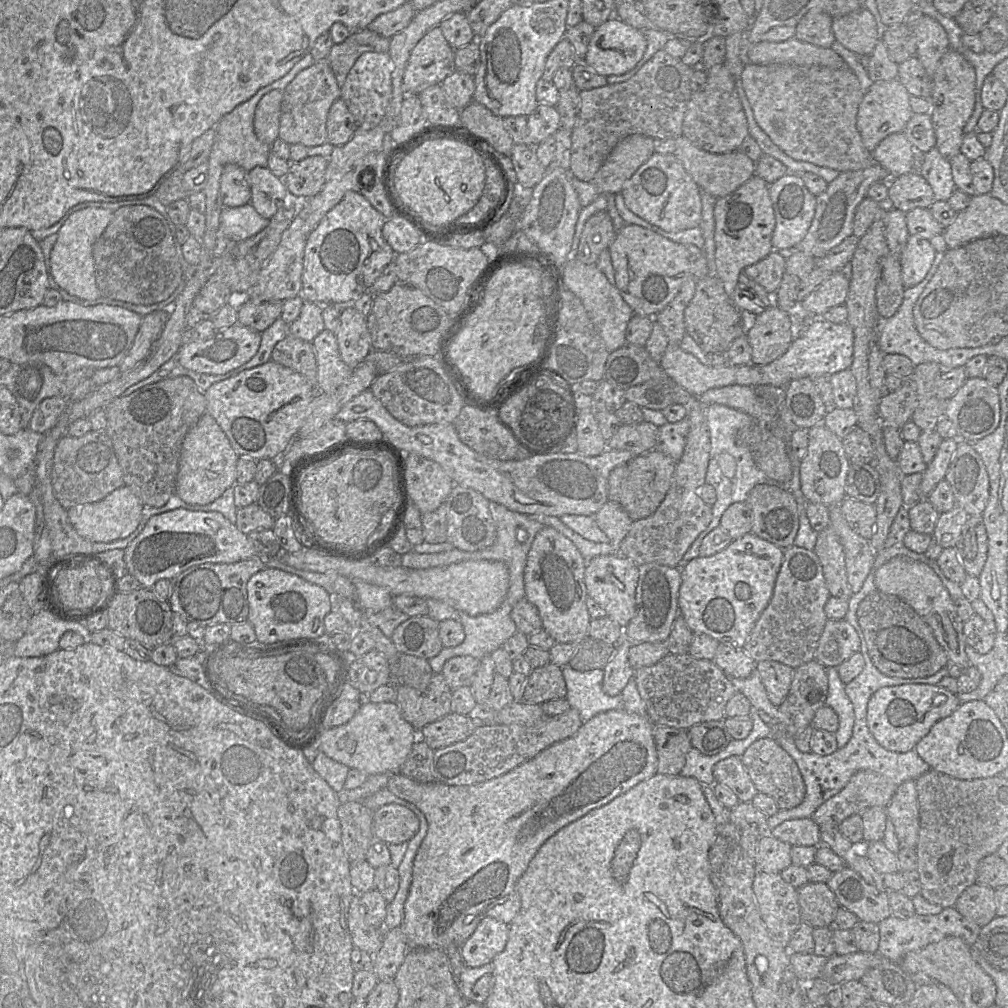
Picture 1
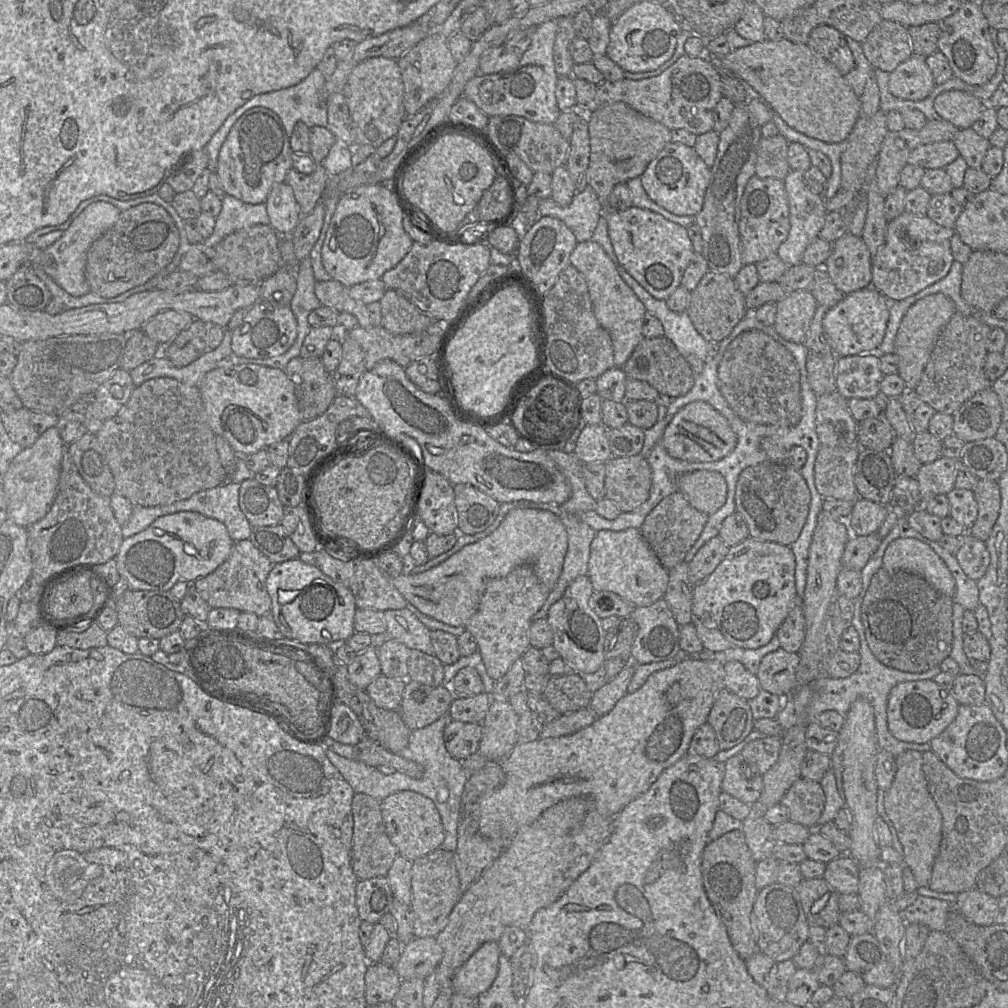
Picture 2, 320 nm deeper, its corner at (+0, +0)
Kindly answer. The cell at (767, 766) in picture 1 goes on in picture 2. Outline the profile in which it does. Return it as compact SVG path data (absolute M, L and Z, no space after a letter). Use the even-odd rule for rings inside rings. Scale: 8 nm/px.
M801 776L788 788L779 803L787 808L789 821L817 829L825 795L819 782Z

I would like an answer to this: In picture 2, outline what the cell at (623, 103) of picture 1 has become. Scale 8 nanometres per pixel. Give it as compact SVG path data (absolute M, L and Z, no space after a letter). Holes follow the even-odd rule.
M706 52L698 57L683 55L655 77L641 80L625 77L618 81L604 80L596 87L595 97L590 102L590 111L608 101L621 101L669 130L684 129L695 135L704 134L713 129L713 110L723 96L721 75L709 58L710 53Z

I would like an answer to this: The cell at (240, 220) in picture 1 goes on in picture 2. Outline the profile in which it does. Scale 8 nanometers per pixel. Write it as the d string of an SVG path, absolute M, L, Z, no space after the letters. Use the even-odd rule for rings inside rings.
M225 193L214 230L202 242L207 246L215 246L226 235L256 224L270 225L266 203L250 204Z

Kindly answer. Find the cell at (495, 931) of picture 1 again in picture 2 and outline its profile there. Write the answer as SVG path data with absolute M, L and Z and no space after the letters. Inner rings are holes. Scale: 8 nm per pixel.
M497 941L483 943L452 977L454 992L478 997L497 976L501 951Z

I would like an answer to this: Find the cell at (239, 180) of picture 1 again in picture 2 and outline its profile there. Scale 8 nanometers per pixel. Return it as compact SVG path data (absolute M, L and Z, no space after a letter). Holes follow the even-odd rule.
M254 107L246 111L231 128L220 148L215 172L226 194L246 203L262 203L274 184L285 181L287 172L292 168L292 153L290 136L280 118L268 108Z

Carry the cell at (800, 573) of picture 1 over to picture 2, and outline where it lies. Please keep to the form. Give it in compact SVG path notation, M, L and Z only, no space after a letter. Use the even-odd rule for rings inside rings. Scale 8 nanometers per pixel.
M796 591L796 603L778 627L775 636L779 640L780 648L788 652L798 652L803 644L805 631L802 596L798 596Z

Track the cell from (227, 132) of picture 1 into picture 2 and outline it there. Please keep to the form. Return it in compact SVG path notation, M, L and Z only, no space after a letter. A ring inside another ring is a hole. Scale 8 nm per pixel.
M314 69L304 80L294 86L262 93L248 100L224 121L222 126L216 131L216 133L212 136L210 141L205 146L204 150L208 155L208 167L210 169L216 169L220 148L224 143L228 133L230 132L236 121L251 108L264 107L273 111L282 121L286 133L289 136L291 136L293 128L298 122L303 122L309 128L313 128L315 126L327 127L328 96L325 95L325 81L326 79L321 71L319 71L319 69Z

